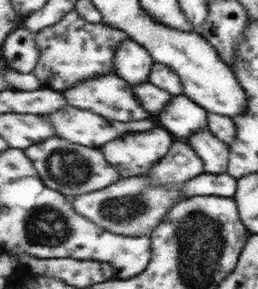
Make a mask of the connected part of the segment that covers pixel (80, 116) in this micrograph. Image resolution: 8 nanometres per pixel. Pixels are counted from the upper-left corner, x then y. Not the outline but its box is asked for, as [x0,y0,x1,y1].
[44,105,158,148]

